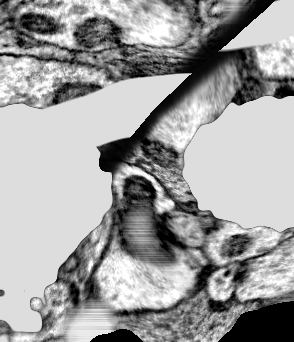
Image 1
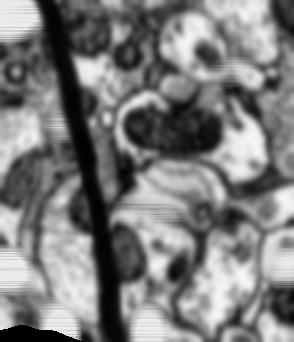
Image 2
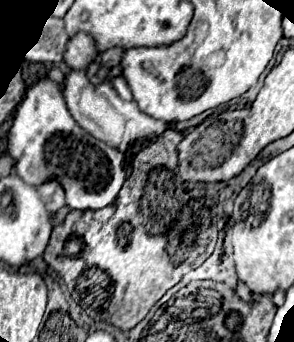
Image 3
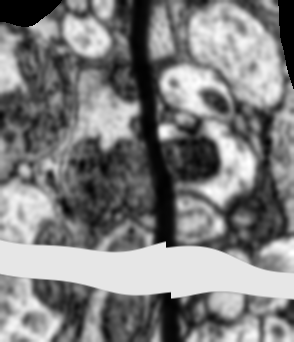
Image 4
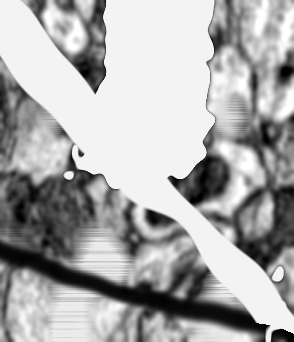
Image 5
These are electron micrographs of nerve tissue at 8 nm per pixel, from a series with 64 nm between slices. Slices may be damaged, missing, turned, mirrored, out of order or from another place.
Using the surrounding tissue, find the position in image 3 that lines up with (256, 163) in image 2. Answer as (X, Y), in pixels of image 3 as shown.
(37, 87)

